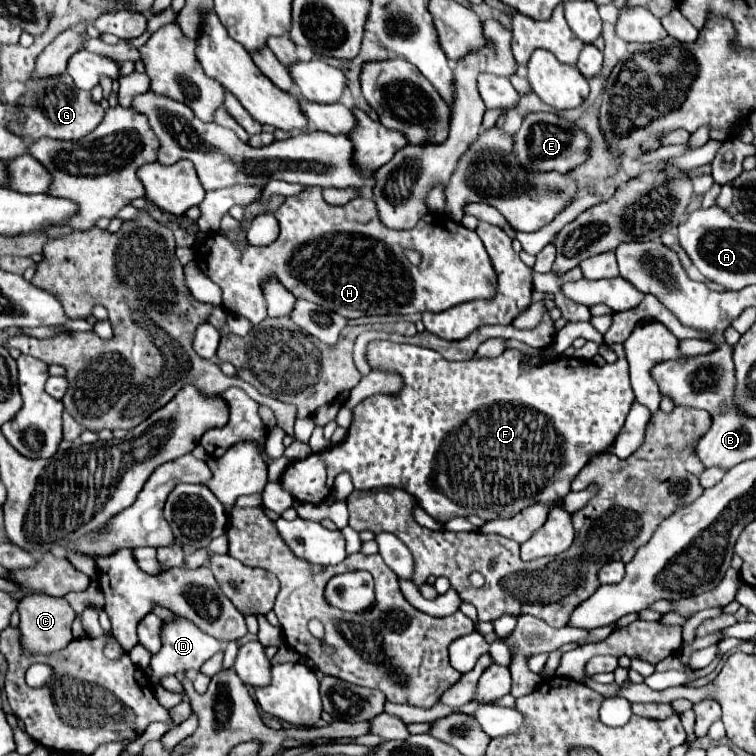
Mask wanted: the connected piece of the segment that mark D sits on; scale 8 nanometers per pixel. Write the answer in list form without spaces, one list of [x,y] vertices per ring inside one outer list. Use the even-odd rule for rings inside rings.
[[[189,620],[167,622],[163,630],[163,646],[151,658],[153,678],[159,682],[159,676],[179,674],[179,672],[199,672],[201,664],[209,660],[215,652],[221,650],[221,642],[213,636],[201,632]]]

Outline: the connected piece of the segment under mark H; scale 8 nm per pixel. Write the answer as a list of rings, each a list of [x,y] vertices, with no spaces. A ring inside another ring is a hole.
[[[311,186],[297,196],[289,196],[275,212],[275,218],[279,218],[281,234],[269,246],[249,246],[245,252],[239,252],[227,238],[207,236],[195,248],[197,266],[223,290],[225,310],[245,316],[251,324],[257,324],[267,316],[267,302],[261,292],[261,284],[269,276],[277,278],[295,298],[315,302],[345,318],[361,318],[367,314],[437,314],[469,300],[493,298],[495,294],[495,270],[481,238],[473,230],[467,230],[459,222],[451,220],[447,214],[429,212],[411,230],[391,230],[379,220],[377,208],[369,198],[353,198],[345,206],[329,206],[321,196],[321,188]],[[403,248],[419,250],[423,256],[421,264],[407,264]]]

